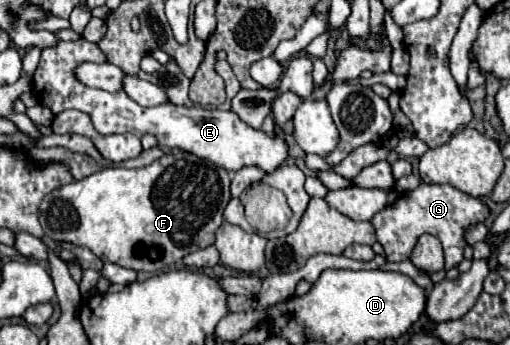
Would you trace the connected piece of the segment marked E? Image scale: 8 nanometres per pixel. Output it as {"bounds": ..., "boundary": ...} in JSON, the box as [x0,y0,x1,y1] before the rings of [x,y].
{"bounds":[31,38,289,172],"boundary":[[[85,38],[71,42],[59,40],[57,46],[43,48],[41,62],[33,74],[33,86],[31,86],[35,100],[47,106],[53,114],[71,108],[87,112],[99,134],[131,132],[137,138],[143,138],[143,134],[153,134],[161,148],[171,148],[171,150],[179,148],[183,152],[191,152],[229,172],[237,172],[245,166],[257,166],[265,172],[273,172],[289,156],[287,144],[279,136],[271,138],[261,130],[249,128],[245,122],[237,120],[237,114],[231,110],[225,112],[219,108],[201,108],[201,106],[187,108],[187,106],[175,106],[171,102],[155,108],[143,108],[135,100],[131,100],[123,90],[111,94],[99,88],[85,86],[75,76],[75,68],[83,62],[103,64],[107,62],[107,56],[101,52],[97,44]]]}

